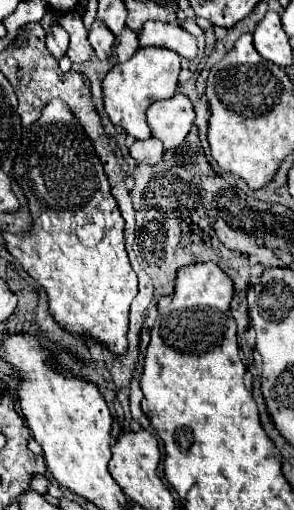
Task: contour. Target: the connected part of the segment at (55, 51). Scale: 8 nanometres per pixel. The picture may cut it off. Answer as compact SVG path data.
M51 25L51 31L47 35L47 49L51 51L51 55L61 59L61 55L65 55L67 51L67 43L69 43L69 33L61 25Z

